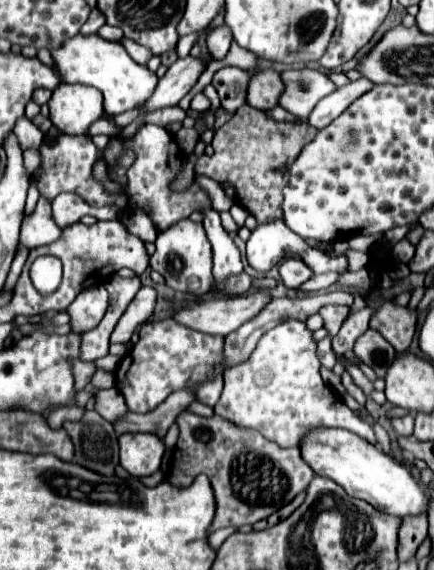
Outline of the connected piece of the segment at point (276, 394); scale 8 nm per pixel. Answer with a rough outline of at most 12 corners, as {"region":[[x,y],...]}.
{"region":[[302,321],[224,371],[214,413],[298,447],[308,427],[378,445],[324,385]]}

